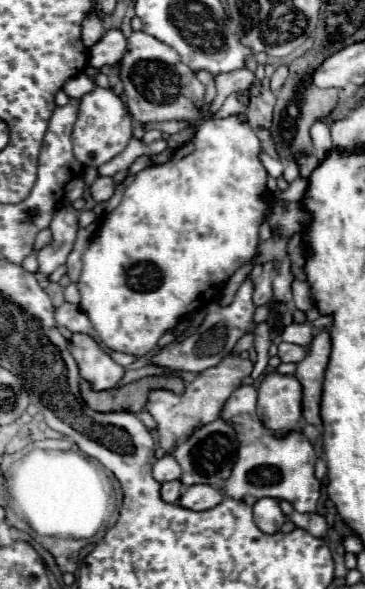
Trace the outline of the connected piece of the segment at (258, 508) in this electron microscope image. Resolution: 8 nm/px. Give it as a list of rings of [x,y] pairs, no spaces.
[[[258,499],[254,505],[254,523],[258,525],[258,529],[266,535],[270,533],[278,533],[280,527],[284,525],[286,517],[280,511],[280,505],[276,499]]]

